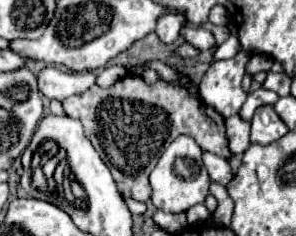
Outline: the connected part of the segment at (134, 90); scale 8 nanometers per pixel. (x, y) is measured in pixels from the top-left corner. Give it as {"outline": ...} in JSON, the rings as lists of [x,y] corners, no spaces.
{"outline":[[[127,74],[111,88],[101,88],[95,84],[87,92],[63,100],[63,108],[67,116],[81,120],[87,138],[111,170],[113,180],[125,198],[139,202],[149,200],[149,174],[161,158],[163,150],[181,134],[195,138],[201,150],[229,158],[225,120],[219,112],[211,110],[199,100],[197,84],[179,88],[159,80],[157,84],[147,86],[143,78]]]}

